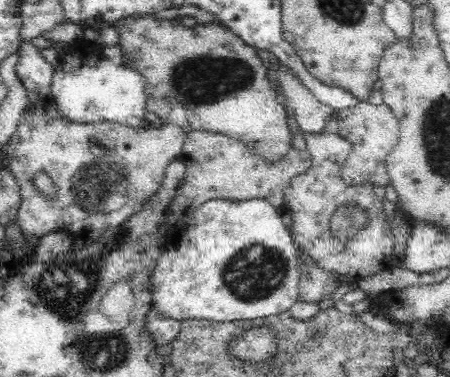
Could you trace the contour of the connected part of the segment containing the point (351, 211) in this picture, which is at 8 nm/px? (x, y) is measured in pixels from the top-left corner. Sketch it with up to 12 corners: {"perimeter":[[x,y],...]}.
{"perimeter":[[348,201],[338,206],[329,226],[341,243],[355,238],[370,218]]}

